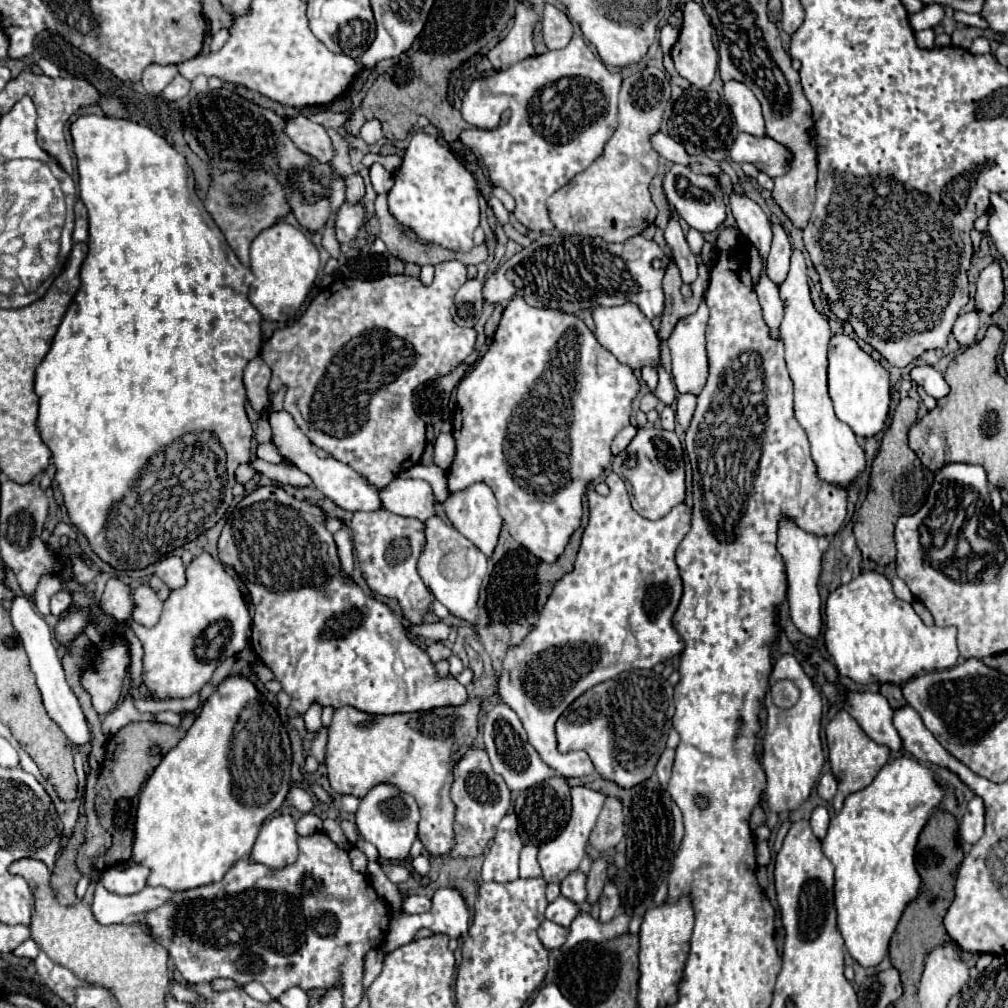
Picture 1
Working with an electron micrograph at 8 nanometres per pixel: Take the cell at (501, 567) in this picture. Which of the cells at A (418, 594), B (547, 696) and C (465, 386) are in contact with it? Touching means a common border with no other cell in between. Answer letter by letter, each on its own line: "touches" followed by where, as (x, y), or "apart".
A: apart
B: touches (573, 564)
C: touches (565, 546)

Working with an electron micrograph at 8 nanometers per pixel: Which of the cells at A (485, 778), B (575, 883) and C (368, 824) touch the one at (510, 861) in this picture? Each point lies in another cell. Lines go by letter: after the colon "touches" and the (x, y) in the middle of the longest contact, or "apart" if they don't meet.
A: touches (495, 832)
B: apart
C: apart

